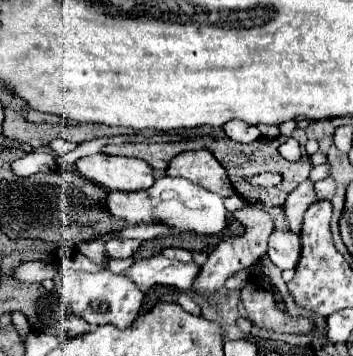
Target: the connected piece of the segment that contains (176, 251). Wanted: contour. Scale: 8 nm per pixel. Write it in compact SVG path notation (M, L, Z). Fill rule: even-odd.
M168 247L168 249L164 249L164 251L162 251L162 255L164 255L164 257L168 257L168 259L178 259L178 261L184 261L184 263L192 261L190 251L180 249L180 247Z

